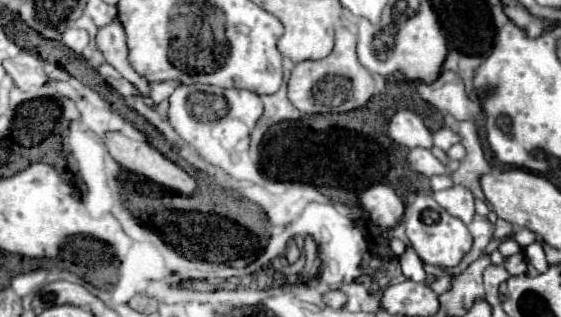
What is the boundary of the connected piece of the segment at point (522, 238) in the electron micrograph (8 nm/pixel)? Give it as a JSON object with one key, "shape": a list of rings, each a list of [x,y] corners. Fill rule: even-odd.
{"shape":[[[514,228],[514,238],[516,238],[516,242],[518,242],[522,248],[526,248],[528,244],[540,240],[532,230],[526,230],[526,228]]]}

